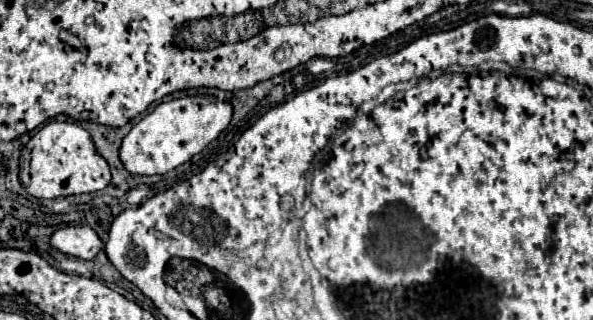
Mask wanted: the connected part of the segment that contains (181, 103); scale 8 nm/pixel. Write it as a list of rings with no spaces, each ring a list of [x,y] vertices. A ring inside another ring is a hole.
[[[179,97],[157,105],[145,115],[123,139],[121,161],[129,173],[135,175],[163,175],[183,165],[213,139],[217,139],[231,123],[233,107],[227,101],[217,103],[193,103],[191,97]]]

